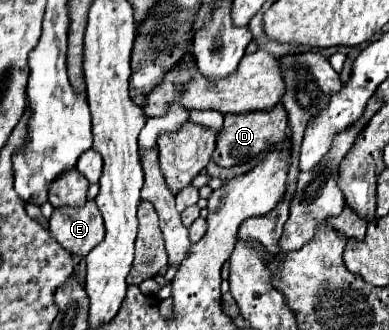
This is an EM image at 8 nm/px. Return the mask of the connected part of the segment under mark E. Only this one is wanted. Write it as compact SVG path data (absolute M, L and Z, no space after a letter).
M94 201L82 207L54 209L50 235L72 255L86 257L104 239L104 221Z

